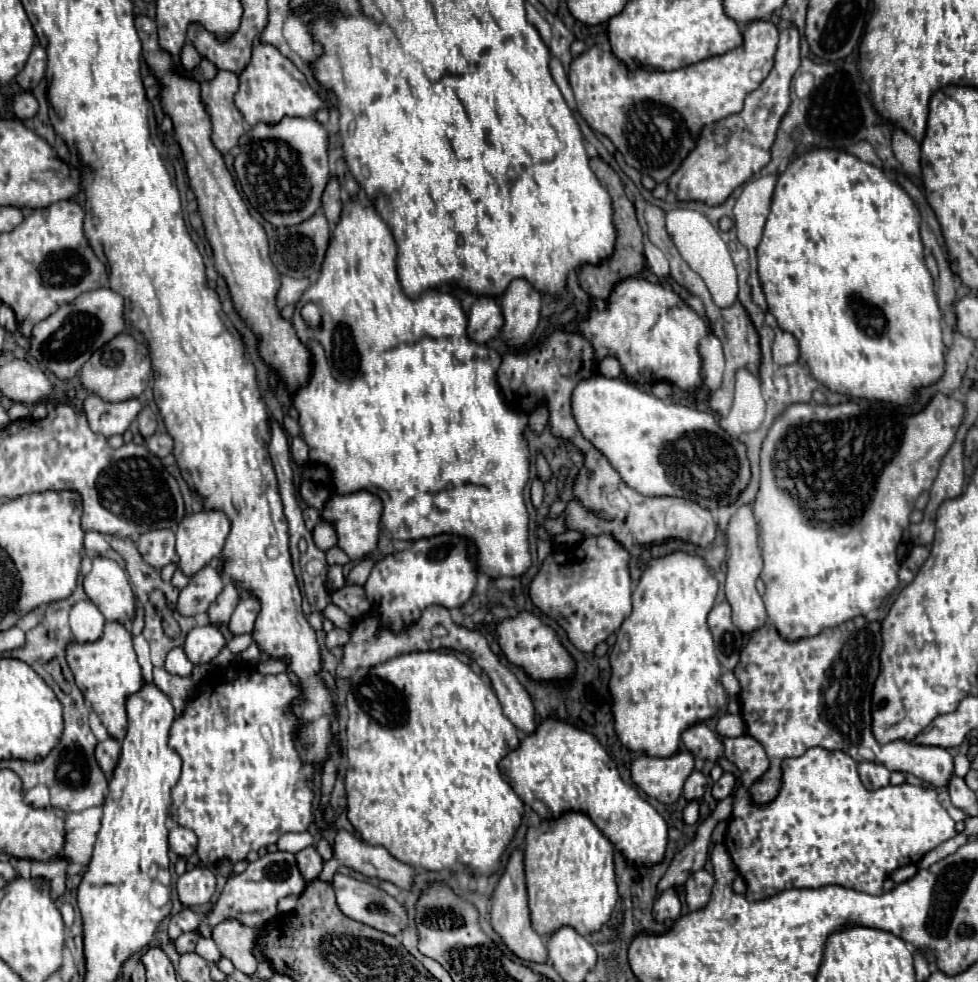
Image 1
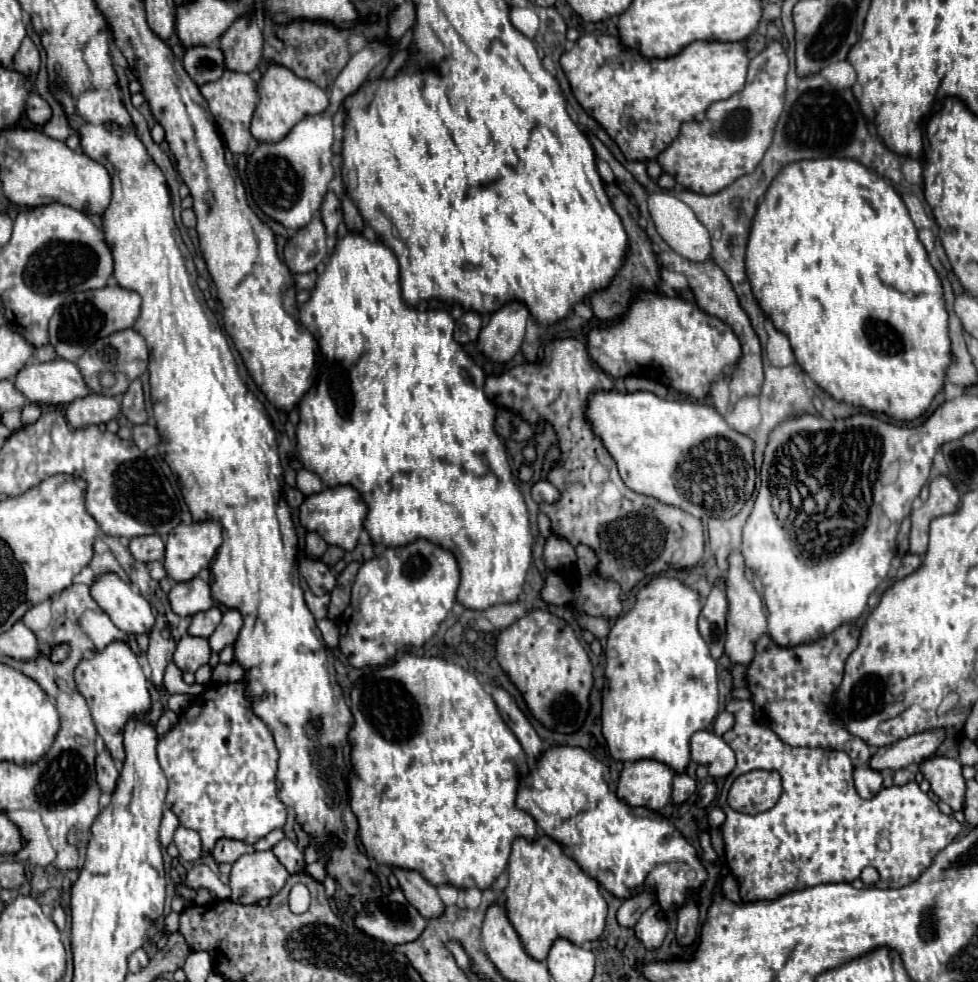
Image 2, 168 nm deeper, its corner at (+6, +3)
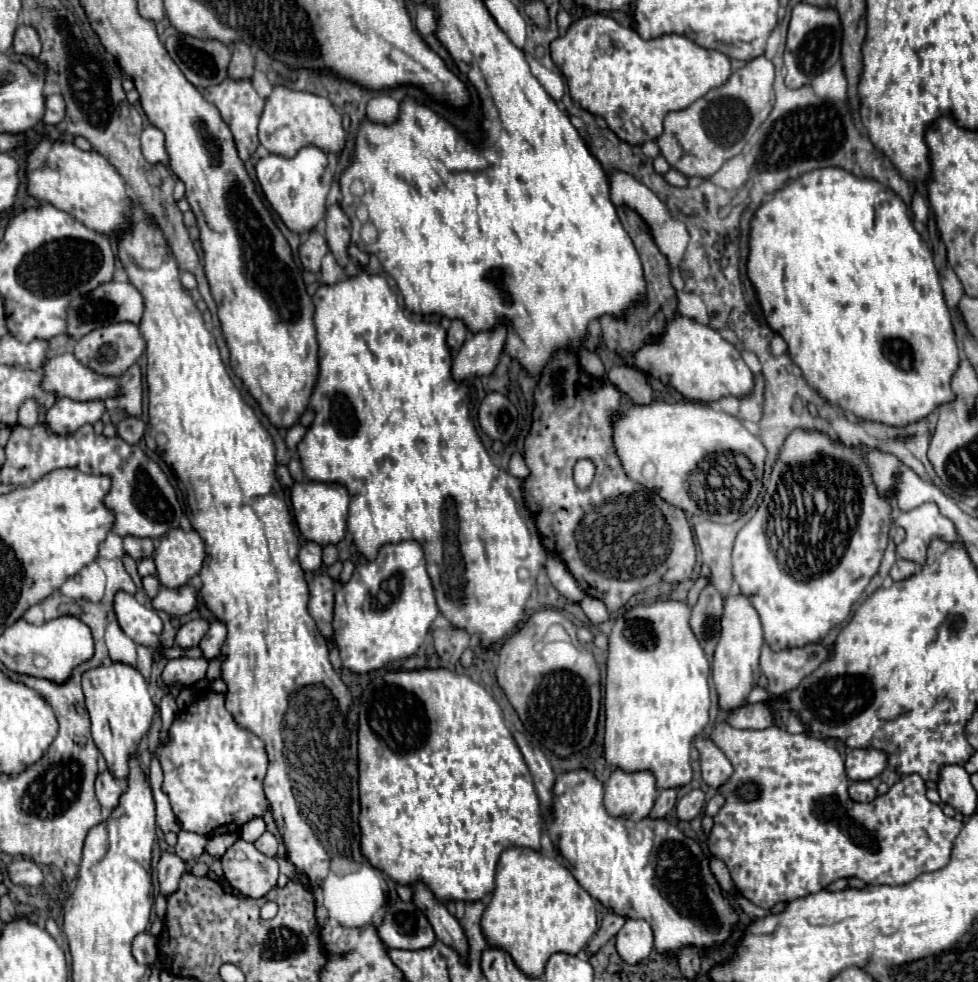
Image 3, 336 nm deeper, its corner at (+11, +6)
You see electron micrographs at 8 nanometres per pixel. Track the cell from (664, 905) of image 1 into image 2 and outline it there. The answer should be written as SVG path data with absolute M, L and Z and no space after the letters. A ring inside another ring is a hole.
M657 905L649 907L641 915L637 925L633 927L635 937L639 939L639 943L643 943L645 949L659 949L665 939L665 933L667 933L667 921L663 917L659 917L657 911L659 911Z

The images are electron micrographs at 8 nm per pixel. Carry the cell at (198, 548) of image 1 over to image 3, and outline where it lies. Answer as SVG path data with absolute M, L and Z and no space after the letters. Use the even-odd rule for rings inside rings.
M174 528L166 532L154 552L156 576L160 584L166 588L184 586L200 572L204 554L204 540L196 530L184 532L182 528Z

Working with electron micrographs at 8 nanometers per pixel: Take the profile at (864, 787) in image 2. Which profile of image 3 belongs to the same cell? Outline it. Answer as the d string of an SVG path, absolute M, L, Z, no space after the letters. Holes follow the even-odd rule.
M858 780L858 782L850 782L850 798L854 802L870 802L876 798L876 788L872 786L872 782L868 780Z

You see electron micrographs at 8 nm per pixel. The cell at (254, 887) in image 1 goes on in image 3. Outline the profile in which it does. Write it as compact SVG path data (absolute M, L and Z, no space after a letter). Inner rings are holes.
M238 838L222 856L224 878L248 898L262 898L278 880L276 858L264 856L254 844Z

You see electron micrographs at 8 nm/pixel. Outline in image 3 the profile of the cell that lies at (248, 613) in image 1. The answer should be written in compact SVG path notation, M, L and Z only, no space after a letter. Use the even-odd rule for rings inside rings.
M212 620L208 634L200 642L200 648L202 648L206 660L210 660L214 656L220 656L220 650L222 650L222 644L226 640L226 634L228 634L226 624L220 622L220 620Z

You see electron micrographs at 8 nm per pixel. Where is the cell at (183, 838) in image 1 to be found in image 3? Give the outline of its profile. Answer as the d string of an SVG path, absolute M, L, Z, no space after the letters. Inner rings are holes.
M180 830L178 832L178 842L176 842L176 854L182 858L182 860L196 860L202 856L204 852L204 846L206 846L206 838L200 836L200 834L194 834L194 832L186 832L186 830Z

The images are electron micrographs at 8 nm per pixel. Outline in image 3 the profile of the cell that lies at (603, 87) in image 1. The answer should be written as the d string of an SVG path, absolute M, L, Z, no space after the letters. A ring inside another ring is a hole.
M592 14L576 20L564 36L556 38L550 44L550 54L554 64L562 70L568 82L572 100L580 104L584 110L588 110L590 114L602 116L608 122L608 128L622 142L628 142L632 146L656 140L662 134L662 122L668 112L688 108L700 96L724 84L732 74L730 58L718 50L702 48L690 38L680 34L642 40L632 28L624 28L610 16L602 16L602 14Z

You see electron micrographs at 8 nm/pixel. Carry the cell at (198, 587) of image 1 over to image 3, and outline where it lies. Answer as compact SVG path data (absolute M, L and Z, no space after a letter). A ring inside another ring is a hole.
M190 584L180 588L160 588L156 598L152 600L152 608L164 610L172 616L186 616L198 608L198 590Z

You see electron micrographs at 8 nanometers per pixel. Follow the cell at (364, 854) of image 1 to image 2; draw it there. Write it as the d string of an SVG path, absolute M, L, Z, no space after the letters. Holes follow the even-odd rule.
M393 869L395 877L399 879L401 891L413 907L425 917L425 919L437 919L445 911L445 903L441 901L437 887L427 883L417 871L405 871L405 869Z

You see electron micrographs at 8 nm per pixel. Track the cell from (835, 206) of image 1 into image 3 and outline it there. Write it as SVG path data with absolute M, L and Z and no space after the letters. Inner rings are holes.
M822 168L812 174L804 174L800 180L788 180L784 188L774 192L770 202L764 202L754 212L754 218L750 222L748 246L750 246L750 254L746 262L748 280L756 290L766 322L776 334L780 334L786 340L790 358L800 366L806 382L818 388L820 396L824 396L834 404L840 404L842 410L848 410L858 418L876 420L890 426L906 426L910 422L926 418L938 404L954 400L954 394L950 390L950 378L956 372L960 358L954 342L952 318L942 296L942 286L940 286L938 270L934 266L932 250L914 230L908 218L908 208L894 190L890 190L888 186L876 180L856 178L850 172L844 172L844 168Z

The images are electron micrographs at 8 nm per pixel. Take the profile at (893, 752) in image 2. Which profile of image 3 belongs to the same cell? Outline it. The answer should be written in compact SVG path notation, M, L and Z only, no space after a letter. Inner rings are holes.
M876 748L848 750L846 754L846 774L850 780L872 780L888 768L888 752Z

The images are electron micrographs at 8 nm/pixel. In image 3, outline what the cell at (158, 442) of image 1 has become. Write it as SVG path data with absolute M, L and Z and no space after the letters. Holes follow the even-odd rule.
M128 416L118 422L118 436L128 444L138 444L144 436L144 430L146 430L146 424L140 418Z

